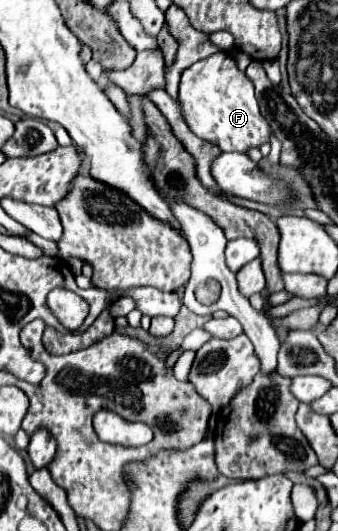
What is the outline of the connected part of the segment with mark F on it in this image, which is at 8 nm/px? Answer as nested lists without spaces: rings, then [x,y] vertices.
[[[215,52],[183,70],[179,102],[183,120],[193,130],[193,134],[219,146],[221,152],[247,154],[251,148],[271,142],[271,128],[259,112],[251,80],[237,68],[233,56],[227,52]]]

